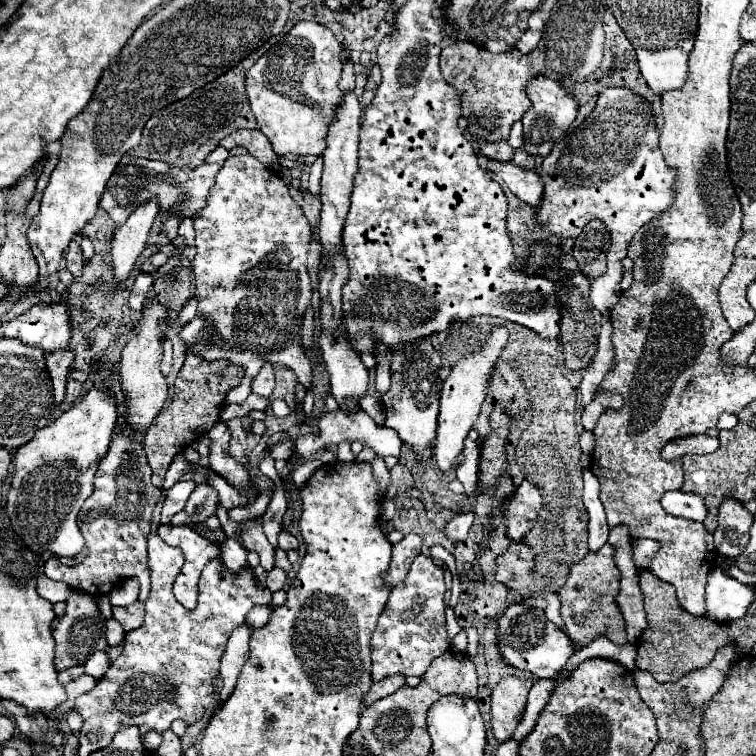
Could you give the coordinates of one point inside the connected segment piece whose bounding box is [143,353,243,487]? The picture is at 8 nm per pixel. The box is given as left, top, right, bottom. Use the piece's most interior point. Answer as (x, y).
(200, 388)

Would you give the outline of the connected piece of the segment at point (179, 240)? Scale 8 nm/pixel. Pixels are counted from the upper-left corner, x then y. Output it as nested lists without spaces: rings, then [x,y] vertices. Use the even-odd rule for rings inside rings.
[[[181,221],[177,237],[171,241],[175,255],[153,273],[153,295],[167,311],[181,311],[193,297],[191,265],[195,257],[193,221]]]

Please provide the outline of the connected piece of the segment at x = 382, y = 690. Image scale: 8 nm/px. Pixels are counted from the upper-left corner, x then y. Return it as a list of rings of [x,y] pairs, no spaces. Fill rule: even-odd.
[[[393,675],[393,677],[387,677],[387,679],[383,679],[383,681],[375,681],[375,683],[371,685],[371,689],[367,691],[367,695],[363,697],[363,703],[365,703],[365,705],[371,705],[371,703],[375,703],[377,699],[383,699],[383,697],[395,693],[395,691],[397,691],[399,687],[403,687],[403,685],[405,685],[405,677],[403,677],[403,675]]]

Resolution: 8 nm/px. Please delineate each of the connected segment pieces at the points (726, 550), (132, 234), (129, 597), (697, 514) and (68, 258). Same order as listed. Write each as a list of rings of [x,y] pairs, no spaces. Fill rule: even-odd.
[[[723,499],[717,513],[717,529],[715,529],[715,549],[725,557],[737,557],[747,541],[749,527],[753,523],[753,515],[735,499]]]
[[[147,201],[141,207],[137,207],[121,227],[115,229],[109,251],[113,283],[127,281],[129,273],[135,267],[137,257],[143,253],[147,245],[147,235],[151,231],[157,213],[159,207],[155,205],[155,201]]]
[[[135,577],[125,579],[111,591],[111,605],[131,605],[137,601],[137,593],[139,593],[139,583],[135,581]]]
[[[669,491],[661,497],[663,509],[669,515],[679,515],[695,521],[703,521],[707,515],[707,509],[703,505],[703,499],[699,499],[693,493],[683,493],[683,491]]]
[[[71,241],[69,249],[65,251],[65,267],[71,271],[73,277],[79,277],[83,265],[85,265],[85,261],[83,261],[83,255],[81,255],[81,247],[79,247],[77,241]]]

